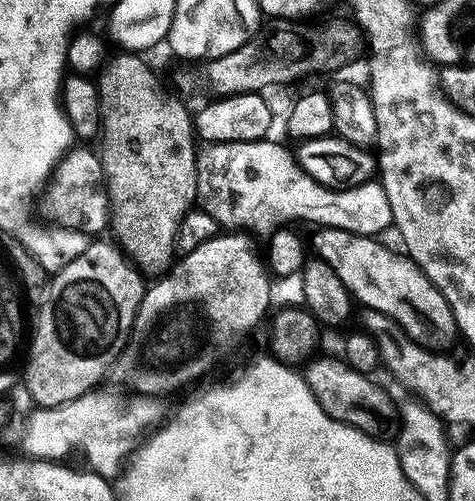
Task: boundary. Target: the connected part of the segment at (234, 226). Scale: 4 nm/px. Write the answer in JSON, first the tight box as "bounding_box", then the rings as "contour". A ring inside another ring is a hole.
{"bounding_box":[197,139,393,237],"contour":[[[266,139],[264,141],[252,141],[251,143],[219,143],[218,145],[206,144],[204,148],[200,150],[197,154],[197,201],[199,202],[200,208],[203,208],[207,211],[207,215],[211,215],[217,220],[218,226],[225,231],[248,231],[250,234],[253,233],[262,233],[262,235],[268,235],[273,232],[274,229],[278,227],[288,226],[290,223],[297,223],[293,221],[310,221],[313,224],[313,227],[324,227],[326,229],[342,229],[343,231],[351,231],[352,233],[362,233],[364,237],[372,237],[374,235],[381,235],[381,232],[386,228],[387,230],[392,226],[393,216],[391,215],[391,203],[387,203],[387,191],[383,191],[380,180],[370,179],[365,181],[361,185],[350,185],[348,187],[330,187],[327,185],[320,185],[313,176],[307,171],[303,171],[303,167],[297,163],[297,158],[292,152],[289,153],[280,145],[279,142],[273,141],[274,139]]]}

